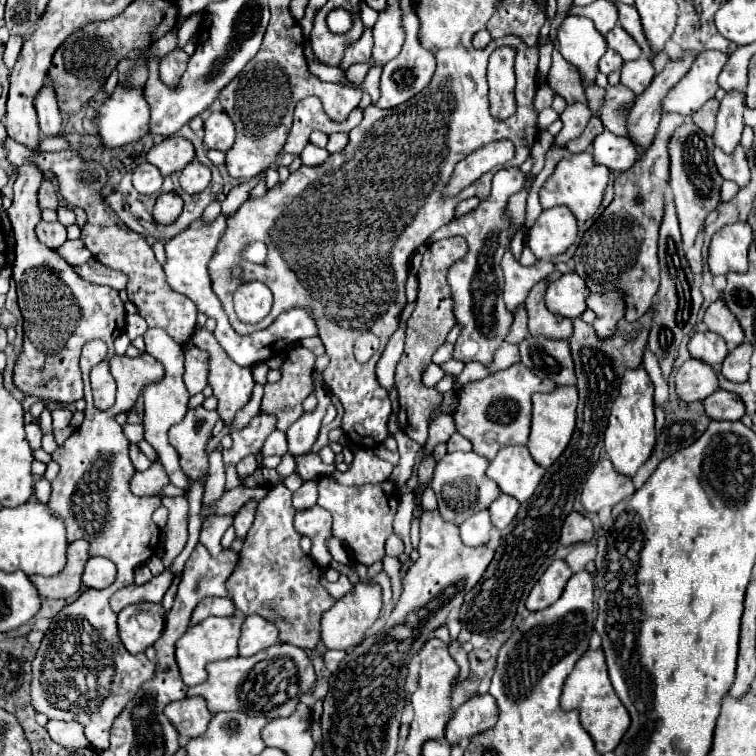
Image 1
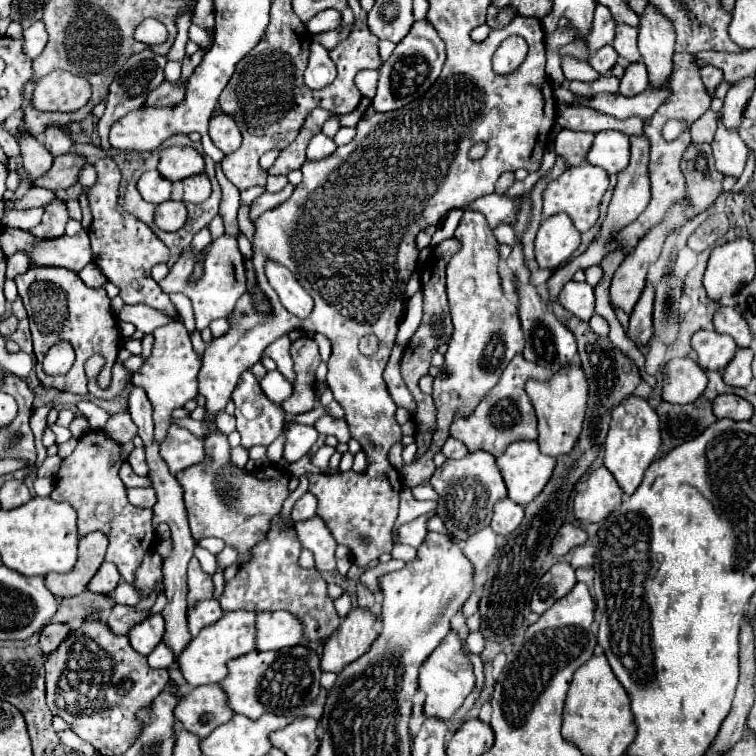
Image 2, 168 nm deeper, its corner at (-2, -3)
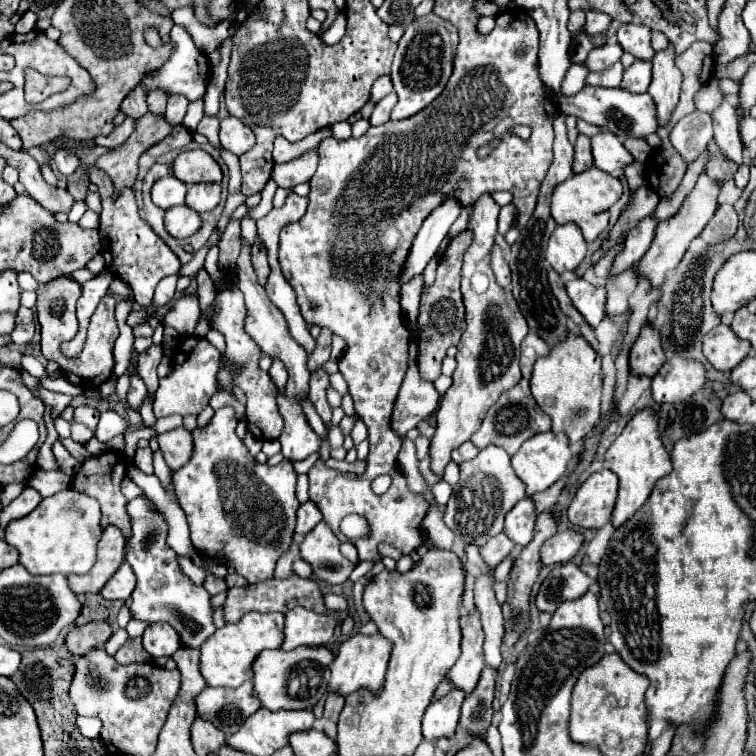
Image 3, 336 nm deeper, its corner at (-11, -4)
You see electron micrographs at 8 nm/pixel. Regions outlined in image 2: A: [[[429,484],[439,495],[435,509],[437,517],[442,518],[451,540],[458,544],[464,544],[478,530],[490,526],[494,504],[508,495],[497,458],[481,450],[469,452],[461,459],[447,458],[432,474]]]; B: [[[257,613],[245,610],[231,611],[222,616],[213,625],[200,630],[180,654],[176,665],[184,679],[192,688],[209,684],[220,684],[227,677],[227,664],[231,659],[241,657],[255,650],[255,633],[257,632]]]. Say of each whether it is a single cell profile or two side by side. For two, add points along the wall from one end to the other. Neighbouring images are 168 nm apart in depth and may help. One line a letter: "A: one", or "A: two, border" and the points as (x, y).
A: one
B: one

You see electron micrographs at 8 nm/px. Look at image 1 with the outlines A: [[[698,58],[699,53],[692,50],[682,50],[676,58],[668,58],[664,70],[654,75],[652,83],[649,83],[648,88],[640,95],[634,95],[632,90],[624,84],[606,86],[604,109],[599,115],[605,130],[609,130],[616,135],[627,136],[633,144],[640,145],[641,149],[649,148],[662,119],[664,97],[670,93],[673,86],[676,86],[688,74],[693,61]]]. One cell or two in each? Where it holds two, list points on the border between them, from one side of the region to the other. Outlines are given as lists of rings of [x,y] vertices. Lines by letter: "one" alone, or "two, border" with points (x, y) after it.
A: two, border (637, 95), (626, 120), (627, 131), (631, 138)

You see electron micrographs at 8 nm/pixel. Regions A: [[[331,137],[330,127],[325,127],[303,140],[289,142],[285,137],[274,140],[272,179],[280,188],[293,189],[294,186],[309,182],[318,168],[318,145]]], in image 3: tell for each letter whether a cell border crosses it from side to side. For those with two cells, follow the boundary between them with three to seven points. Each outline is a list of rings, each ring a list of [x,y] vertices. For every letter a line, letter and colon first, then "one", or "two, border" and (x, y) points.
A: two, border (317, 147), (313, 146), (286, 162), (274, 164)

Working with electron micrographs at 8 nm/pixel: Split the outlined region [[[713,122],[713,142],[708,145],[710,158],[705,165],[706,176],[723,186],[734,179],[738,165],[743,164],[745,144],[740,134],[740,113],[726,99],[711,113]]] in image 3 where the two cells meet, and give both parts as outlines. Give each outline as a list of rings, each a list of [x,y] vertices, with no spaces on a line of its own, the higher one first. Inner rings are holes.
[[[726,99],[722,105],[711,113],[713,122],[713,142],[719,147],[720,153],[727,161],[734,164],[743,164],[743,150],[745,144],[742,142],[740,134],[740,113],[736,107],[732,106]]]
[[[710,143],[708,149],[710,151],[710,158],[707,165],[705,165],[704,173],[712,182],[716,182],[721,187],[729,180],[734,179],[738,164],[727,161],[727,158],[723,157],[723,153],[720,153],[716,143]]]

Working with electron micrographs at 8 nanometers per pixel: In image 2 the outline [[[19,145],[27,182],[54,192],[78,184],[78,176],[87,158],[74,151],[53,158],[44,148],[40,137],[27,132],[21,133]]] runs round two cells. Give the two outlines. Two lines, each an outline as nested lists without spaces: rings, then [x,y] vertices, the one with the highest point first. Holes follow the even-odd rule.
[[[22,132],[19,137],[21,158],[23,158],[22,169],[26,176],[26,181],[34,183],[37,177],[45,175],[52,167],[53,157],[44,148],[40,137],[32,136],[27,132]]]
[[[71,151],[67,155],[53,158],[52,167],[45,175],[37,177],[34,185],[38,187],[45,187],[51,191],[56,191],[61,188],[68,188],[71,185],[78,184],[78,176],[84,167],[87,158]]]

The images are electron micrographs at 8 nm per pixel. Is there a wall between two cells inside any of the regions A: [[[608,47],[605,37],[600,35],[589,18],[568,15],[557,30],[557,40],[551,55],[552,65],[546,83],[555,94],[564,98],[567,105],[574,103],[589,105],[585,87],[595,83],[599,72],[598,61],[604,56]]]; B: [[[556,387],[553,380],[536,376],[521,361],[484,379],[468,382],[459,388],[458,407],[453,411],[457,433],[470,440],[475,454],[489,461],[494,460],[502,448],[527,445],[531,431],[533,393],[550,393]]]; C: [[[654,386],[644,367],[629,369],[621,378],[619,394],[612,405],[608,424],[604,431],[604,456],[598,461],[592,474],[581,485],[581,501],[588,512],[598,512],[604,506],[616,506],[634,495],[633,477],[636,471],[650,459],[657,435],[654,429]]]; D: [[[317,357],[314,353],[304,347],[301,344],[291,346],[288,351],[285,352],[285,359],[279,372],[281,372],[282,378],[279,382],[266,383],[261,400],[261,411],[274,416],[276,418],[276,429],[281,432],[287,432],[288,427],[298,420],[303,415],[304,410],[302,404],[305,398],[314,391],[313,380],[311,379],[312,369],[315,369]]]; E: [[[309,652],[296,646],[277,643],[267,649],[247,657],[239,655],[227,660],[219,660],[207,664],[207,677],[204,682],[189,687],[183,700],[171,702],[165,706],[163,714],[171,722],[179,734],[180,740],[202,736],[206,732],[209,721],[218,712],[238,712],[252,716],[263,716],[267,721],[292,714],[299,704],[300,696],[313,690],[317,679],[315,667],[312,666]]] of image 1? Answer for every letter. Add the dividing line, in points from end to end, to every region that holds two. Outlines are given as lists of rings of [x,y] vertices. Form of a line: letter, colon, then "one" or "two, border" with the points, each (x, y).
A: two, border (556, 41), (559, 53), (578, 74), (580, 83), (584, 87)
B: one
C: two, border (604, 455), (617, 472), (632, 477)
D: one
E: two, border (186, 697), (201, 697), (206, 704), (207, 710), (212, 715)

